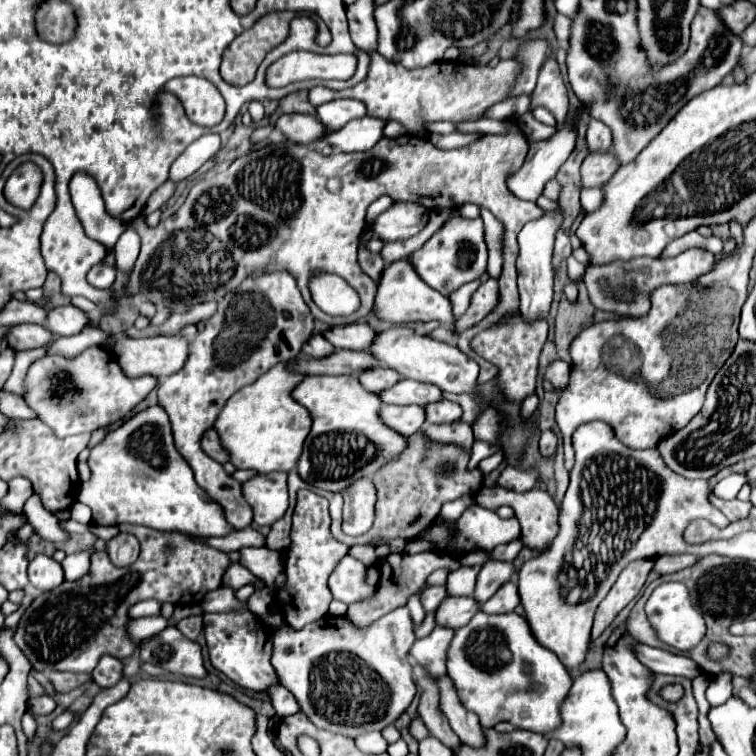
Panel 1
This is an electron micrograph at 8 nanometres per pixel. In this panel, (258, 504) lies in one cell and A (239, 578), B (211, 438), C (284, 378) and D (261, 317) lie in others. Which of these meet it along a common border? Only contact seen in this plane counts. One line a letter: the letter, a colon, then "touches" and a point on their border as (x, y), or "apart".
A: apart
B: apart
C: touches (273, 471)
D: touches (247, 504)

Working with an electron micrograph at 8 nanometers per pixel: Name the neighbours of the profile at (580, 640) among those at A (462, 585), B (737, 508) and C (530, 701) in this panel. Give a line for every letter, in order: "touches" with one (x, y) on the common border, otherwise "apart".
A: apart
B: touches (717, 508)
C: touches (546, 647)

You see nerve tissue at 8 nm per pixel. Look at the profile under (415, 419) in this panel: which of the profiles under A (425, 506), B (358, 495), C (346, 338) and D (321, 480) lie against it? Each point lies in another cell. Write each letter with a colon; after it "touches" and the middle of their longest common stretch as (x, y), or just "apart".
A: touches (414, 434)
B: apart
C: apart
D: touches (387, 425)

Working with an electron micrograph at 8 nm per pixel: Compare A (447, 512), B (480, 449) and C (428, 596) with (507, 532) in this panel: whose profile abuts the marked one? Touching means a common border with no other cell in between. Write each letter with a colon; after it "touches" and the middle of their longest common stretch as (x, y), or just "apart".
A: touches (463, 511)
B: apart
C: apart

